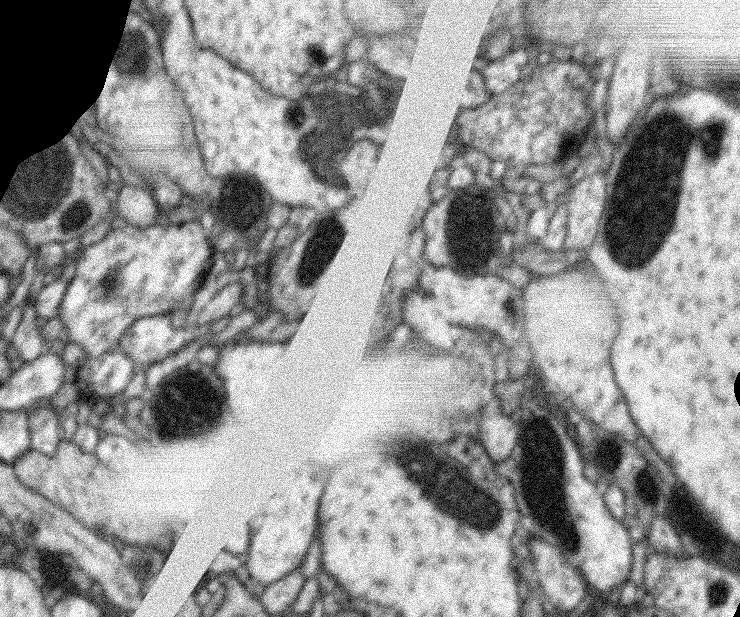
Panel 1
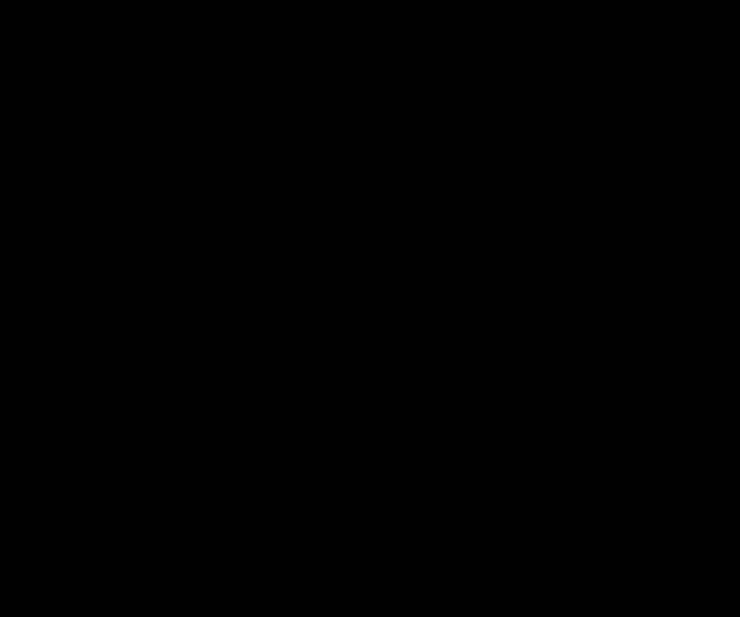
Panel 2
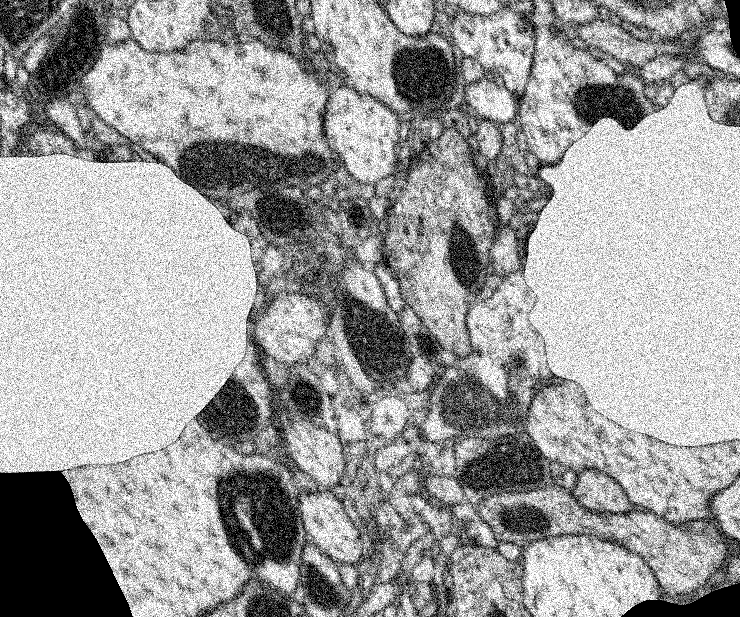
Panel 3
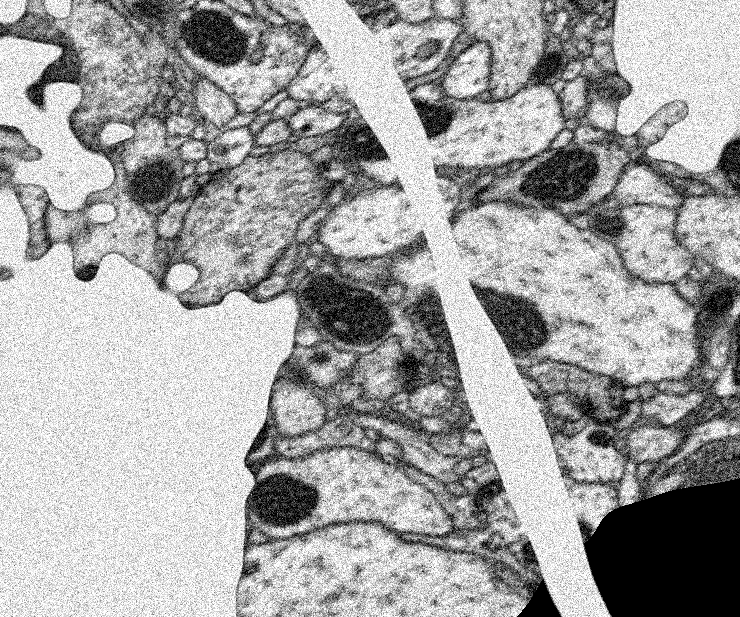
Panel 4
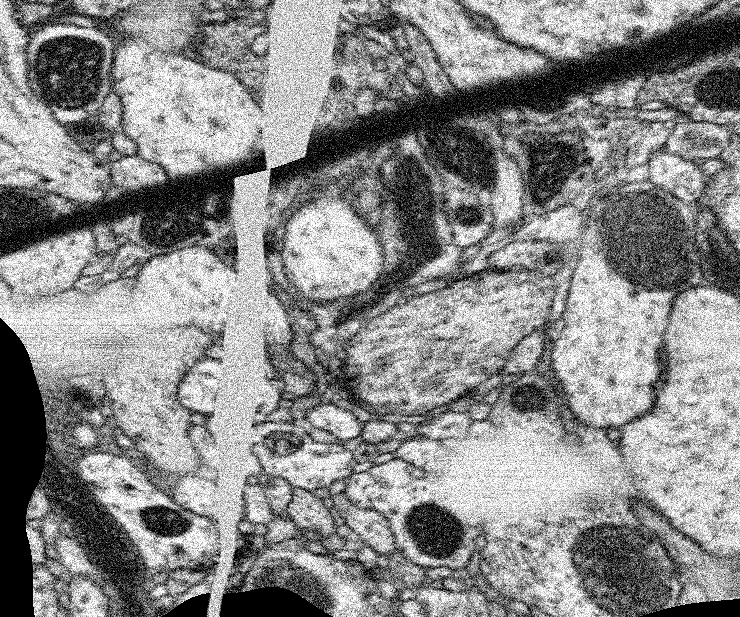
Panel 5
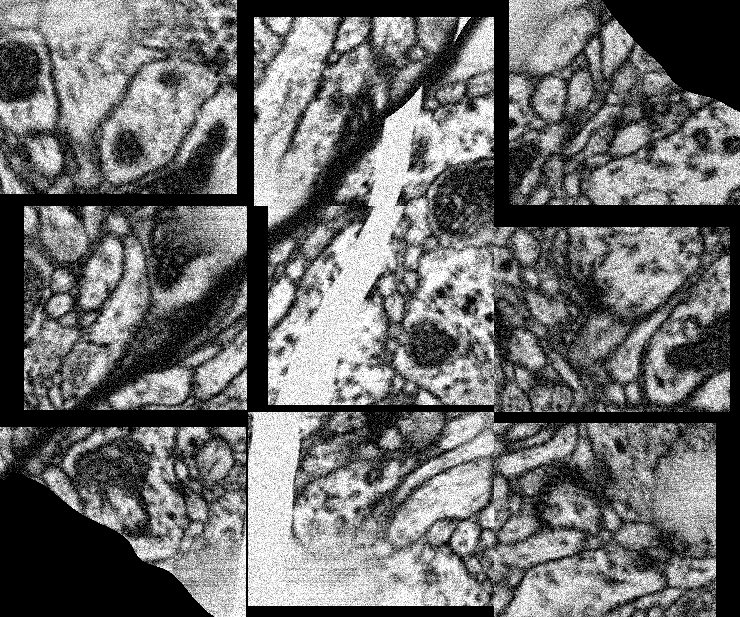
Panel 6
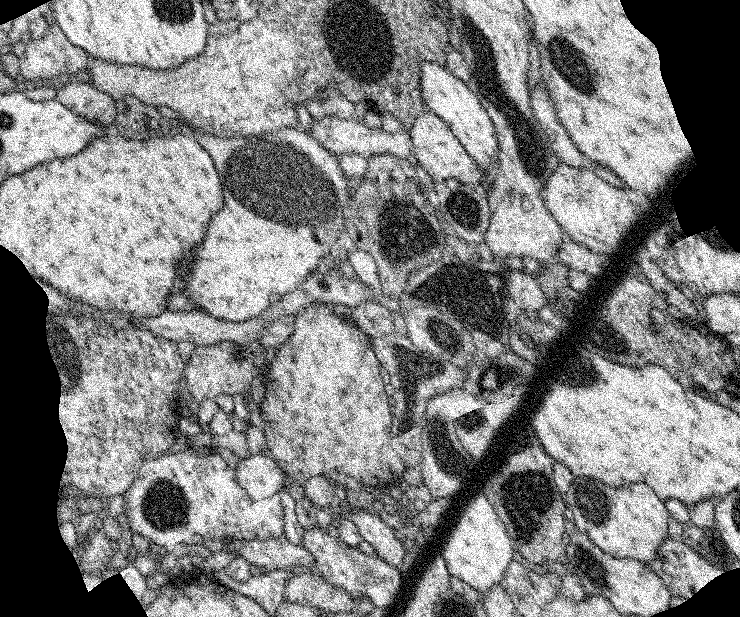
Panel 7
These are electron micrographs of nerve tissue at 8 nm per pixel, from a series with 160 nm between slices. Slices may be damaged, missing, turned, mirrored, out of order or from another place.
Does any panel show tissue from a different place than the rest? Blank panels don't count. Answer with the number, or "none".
6

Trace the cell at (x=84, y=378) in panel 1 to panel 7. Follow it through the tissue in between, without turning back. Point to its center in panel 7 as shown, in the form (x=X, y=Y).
(x=341, y=564)

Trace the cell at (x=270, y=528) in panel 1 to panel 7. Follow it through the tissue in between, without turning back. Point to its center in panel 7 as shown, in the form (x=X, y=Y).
(x=475, y=546)

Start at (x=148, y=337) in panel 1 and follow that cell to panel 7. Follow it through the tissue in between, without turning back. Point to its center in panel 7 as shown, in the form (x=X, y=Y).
(x=374, y=530)

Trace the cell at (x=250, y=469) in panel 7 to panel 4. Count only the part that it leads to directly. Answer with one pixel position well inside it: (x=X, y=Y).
(x=213, y=105)

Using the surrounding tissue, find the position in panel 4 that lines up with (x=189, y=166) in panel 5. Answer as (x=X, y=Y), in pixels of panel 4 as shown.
(x=618, y=293)

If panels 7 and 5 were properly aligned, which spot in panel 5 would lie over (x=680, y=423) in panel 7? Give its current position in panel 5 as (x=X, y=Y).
(x=179, y=93)

